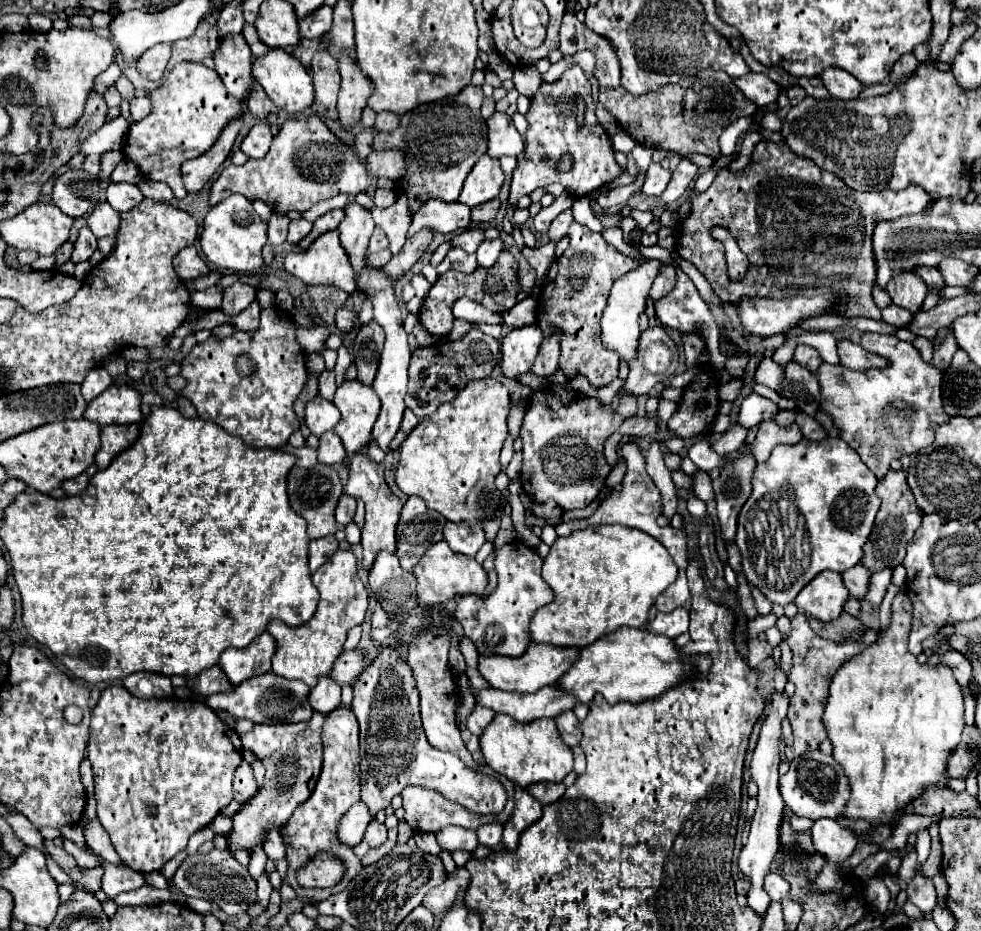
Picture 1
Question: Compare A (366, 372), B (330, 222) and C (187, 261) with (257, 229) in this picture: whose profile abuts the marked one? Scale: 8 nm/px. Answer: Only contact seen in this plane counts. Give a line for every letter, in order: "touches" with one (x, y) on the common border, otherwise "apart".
A: apart
B: apart
C: touches (204, 258)

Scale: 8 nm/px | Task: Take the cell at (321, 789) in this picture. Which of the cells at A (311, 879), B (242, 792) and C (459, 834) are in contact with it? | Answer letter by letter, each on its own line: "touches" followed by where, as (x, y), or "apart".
A: touches (311, 861)
B: apart
C: apart

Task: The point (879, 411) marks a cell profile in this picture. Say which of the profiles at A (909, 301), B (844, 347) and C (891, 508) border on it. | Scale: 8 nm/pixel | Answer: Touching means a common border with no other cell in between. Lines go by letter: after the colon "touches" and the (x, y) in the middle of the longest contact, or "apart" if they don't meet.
A: apart
B: touches (863, 372)
C: touches (884, 476)

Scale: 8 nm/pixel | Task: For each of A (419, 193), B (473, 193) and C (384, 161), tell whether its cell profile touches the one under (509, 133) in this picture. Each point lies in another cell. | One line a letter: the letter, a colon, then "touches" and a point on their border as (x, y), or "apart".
A: touches (487, 135)
B: touches (491, 157)
C: apart

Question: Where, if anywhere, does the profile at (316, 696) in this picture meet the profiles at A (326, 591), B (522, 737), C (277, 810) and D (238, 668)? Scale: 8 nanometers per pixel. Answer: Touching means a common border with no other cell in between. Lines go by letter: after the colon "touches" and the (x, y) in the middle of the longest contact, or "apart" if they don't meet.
A: touches (318, 678)
B: apart
C: touches (320, 711)
D: apart

